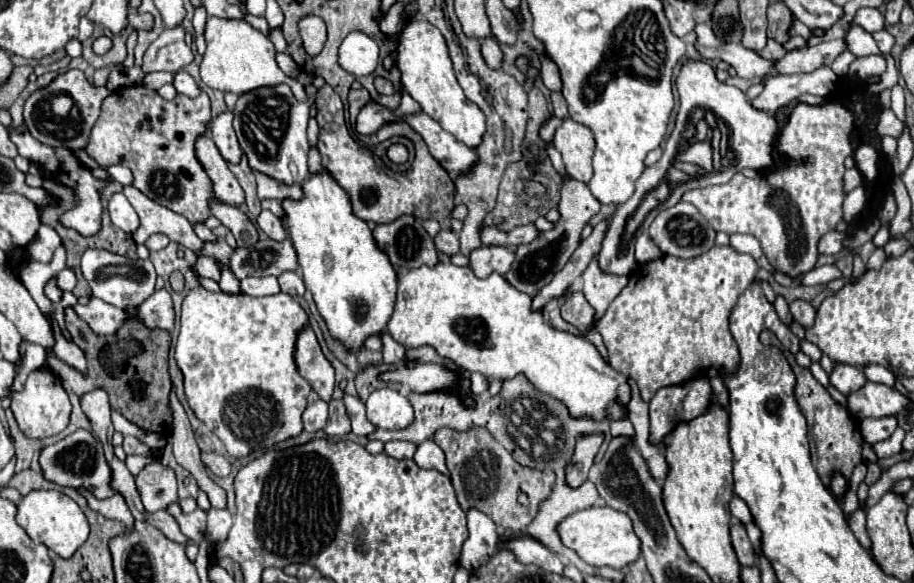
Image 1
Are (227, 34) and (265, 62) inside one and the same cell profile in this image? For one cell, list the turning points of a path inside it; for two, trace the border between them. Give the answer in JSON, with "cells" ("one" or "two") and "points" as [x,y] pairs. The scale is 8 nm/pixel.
{"cells":"one","points":[[245,51]]}

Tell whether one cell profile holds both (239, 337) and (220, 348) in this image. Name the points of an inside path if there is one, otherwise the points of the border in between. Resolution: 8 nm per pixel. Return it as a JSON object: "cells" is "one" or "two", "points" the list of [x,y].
{"cells":"one","points":[[227,340]]}

